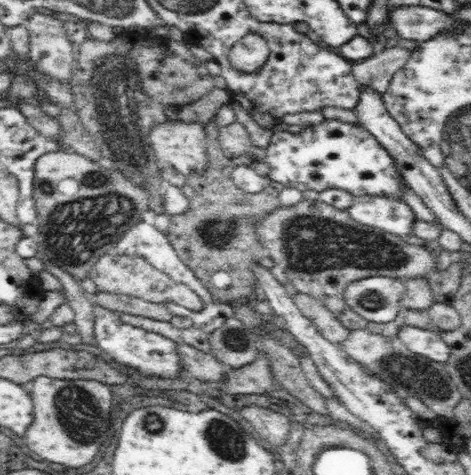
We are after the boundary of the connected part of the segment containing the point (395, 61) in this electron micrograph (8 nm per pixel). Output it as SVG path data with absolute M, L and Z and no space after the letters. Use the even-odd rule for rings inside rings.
M390 44L382 52L352 63L352 72L361 89L372 88L379 94L386 93L392 76L404 68L412 49Z

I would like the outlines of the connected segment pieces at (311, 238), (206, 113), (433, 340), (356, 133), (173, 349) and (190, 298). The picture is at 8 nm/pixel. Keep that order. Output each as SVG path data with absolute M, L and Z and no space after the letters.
M303 199L300 204L288 208L278 206L276 210L268 212L262 220L257 221L255 232L264 244L268 256L284 269L287 280L294 285L297 292L307 294L326 305L338 320L349 330L364 329L369 320L362 318L352 308L344 305L344 288L355 280L368 276L387 276L395 279L427 278L426 274L437 268L435 251L425 246L408 244L398 235L384 232L380 228L366 227L356 223L346 210L334 208L321 200Z
M215 88L196 103L182 106L179 110L177 121L186 124L197 122L197 124L205 126L225 104L234 105L233 98L226 89L221 90Z
M404 325L399 328L397 336L410 351L434 363L445 364L450 358L450 347L442 340L439 332Z
M325 119L321 124L308 126L298 133L273 132L265 153L265 163L270 167L268 177L285 188L319 193L326 188L340 188L355 197L371 194L402 200L400 186L406 183L404 177L386 148L361 126Z
M93 305L94 344L102 348L106 358L114 358L116 362L126 366L132 366L140 370L142 374L154 377L176 378L181 373L186 373L179 363L179 353L177 352L177 342L172 341L160 334L146 331L140 327L124 323L118 313Z
M111 252L104 256L100 256L99 260L93 265L90 278L95 282L97 290L121 292L122 294L130 294L135 297L143 298L155 303L176 302L188 310L202 310L202 299L185 285L177 283L166 275L165 272L154 268L147 260L143 258L132 258L131 256L123 256L116 252Z

